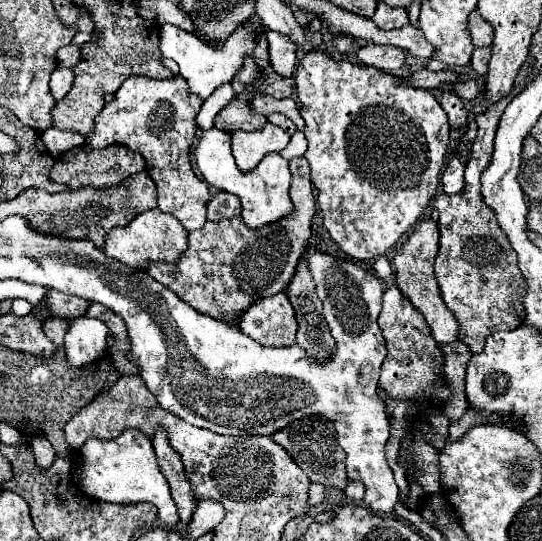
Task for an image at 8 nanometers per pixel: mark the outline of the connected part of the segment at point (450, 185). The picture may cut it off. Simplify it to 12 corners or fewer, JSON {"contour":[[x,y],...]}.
{"contour":[[453,154],[441,174],[445,194],[465,186],[463,162]]}

